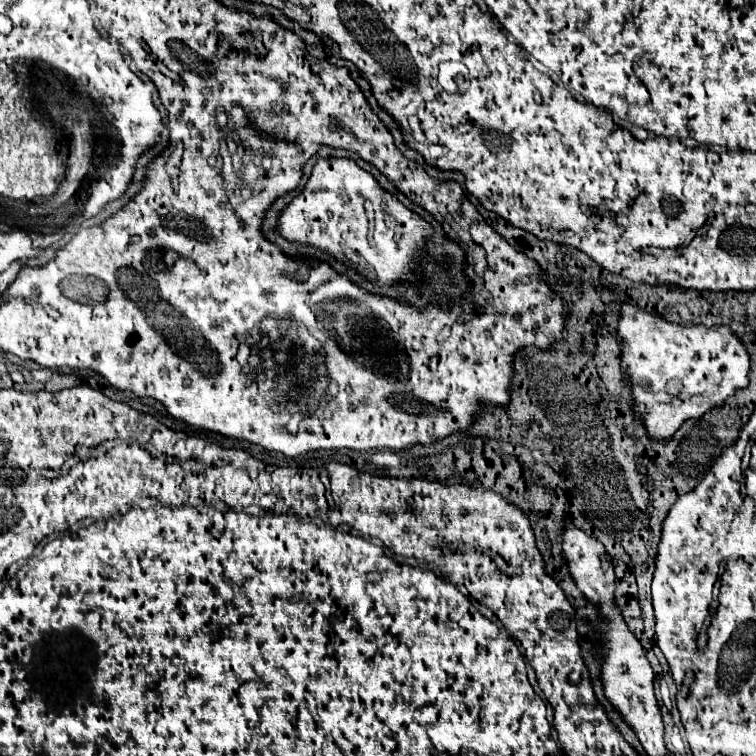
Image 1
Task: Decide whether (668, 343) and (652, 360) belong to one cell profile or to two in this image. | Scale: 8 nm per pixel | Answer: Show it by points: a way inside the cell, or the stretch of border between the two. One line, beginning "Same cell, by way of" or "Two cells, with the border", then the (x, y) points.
Same cell, by way of (657, 350)

